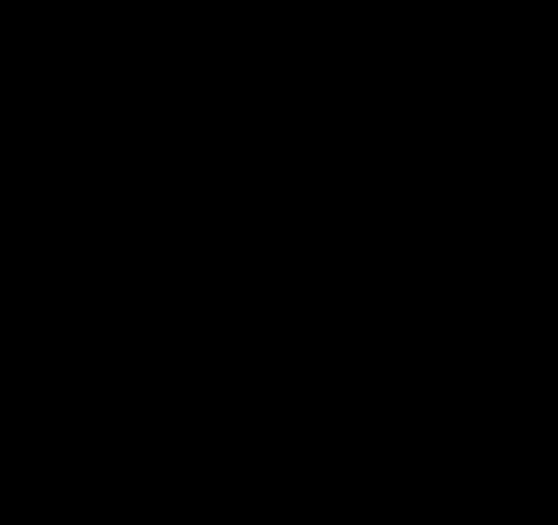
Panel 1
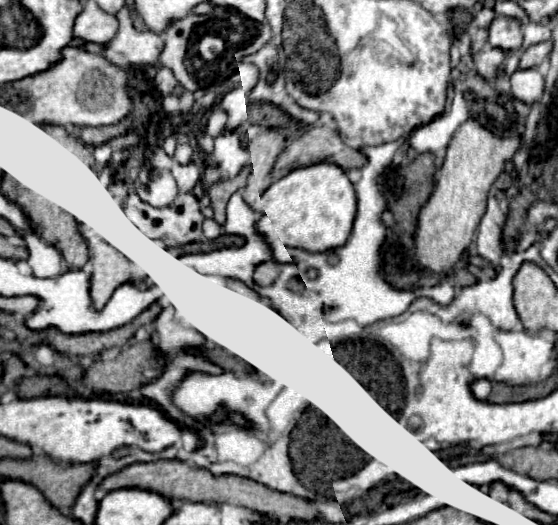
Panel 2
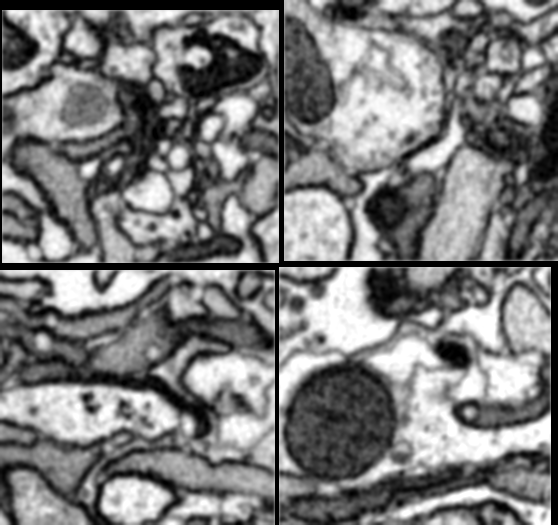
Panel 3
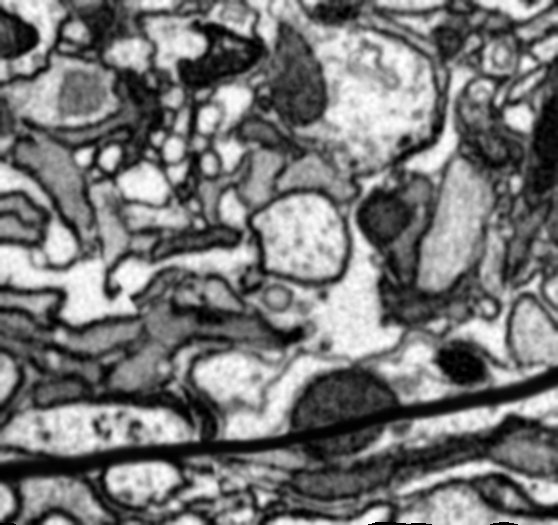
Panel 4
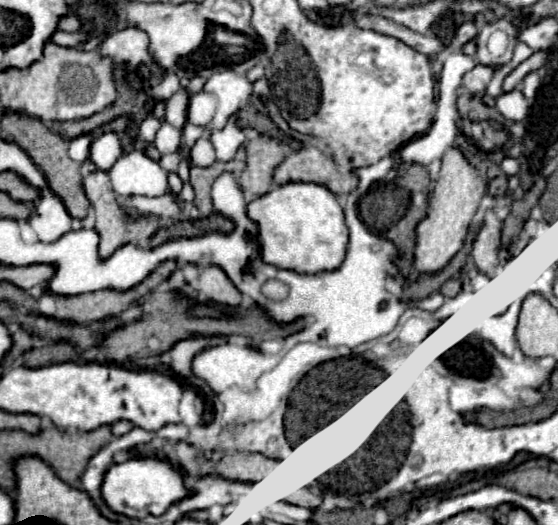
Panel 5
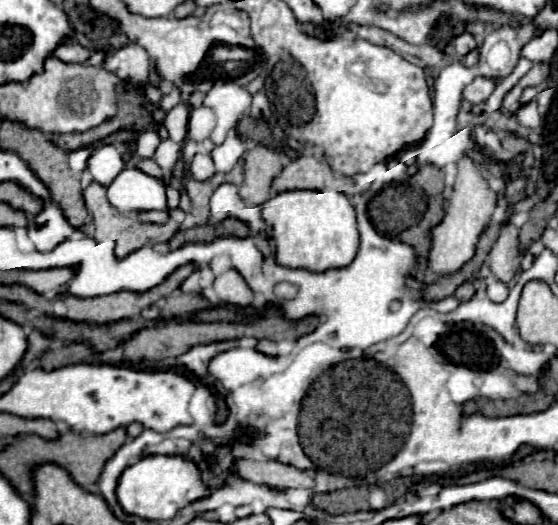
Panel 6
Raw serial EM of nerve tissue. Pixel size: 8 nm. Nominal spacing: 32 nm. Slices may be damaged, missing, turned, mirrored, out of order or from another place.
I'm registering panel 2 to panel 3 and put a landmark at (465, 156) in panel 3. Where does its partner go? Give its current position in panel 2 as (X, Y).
(466, 135)

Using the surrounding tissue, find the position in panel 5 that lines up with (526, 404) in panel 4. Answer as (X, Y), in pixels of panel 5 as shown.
(538, 441)

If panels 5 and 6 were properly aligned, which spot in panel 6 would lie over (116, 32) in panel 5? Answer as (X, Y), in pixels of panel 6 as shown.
(116, 47)

